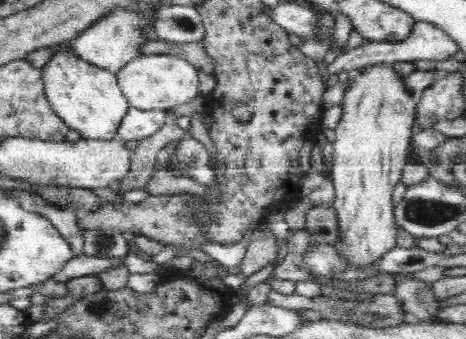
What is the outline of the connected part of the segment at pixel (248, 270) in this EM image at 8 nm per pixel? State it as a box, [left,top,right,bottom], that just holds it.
[230,228,279,278]

